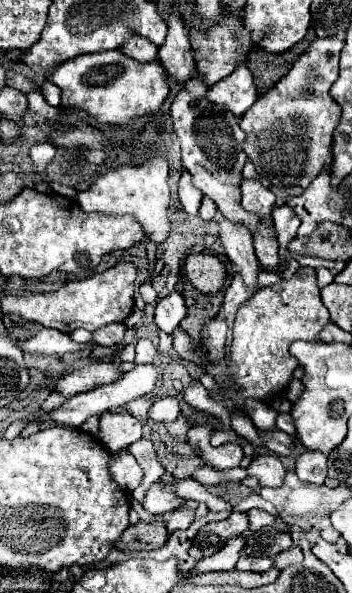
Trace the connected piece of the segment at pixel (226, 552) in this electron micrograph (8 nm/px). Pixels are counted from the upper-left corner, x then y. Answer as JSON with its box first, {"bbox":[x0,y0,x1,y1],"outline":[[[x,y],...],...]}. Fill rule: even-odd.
{"bbox":[189,537,245,575],"outline":[[[235,537],[235,539],[229,539],[225,543],[223,549],[219,549],[215,555],[207,557],[207,559],[201,559],[197,563],[197,567],[189,573],[191,575],[197,575],[197,573],[209,573],[209,571],[231,571],[235,569],[235,563],[239,559],[239,553],[245,545],[245,539],[243,537]]]}

